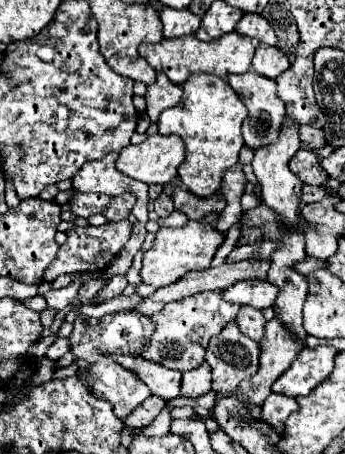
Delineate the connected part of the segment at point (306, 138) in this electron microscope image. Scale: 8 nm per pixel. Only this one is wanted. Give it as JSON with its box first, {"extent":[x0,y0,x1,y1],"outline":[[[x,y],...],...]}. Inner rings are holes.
{"extent":[298,125,326,151],"outline":[[[302,125],[302,127],[298,129],[298,133],[300,133],[302,147],[306,147],[306,149],[310,149],[310,151],[326,145],[324,131],[322,131],[322,129],[316,129],[316,127],[310,127],[310,125]]]}

